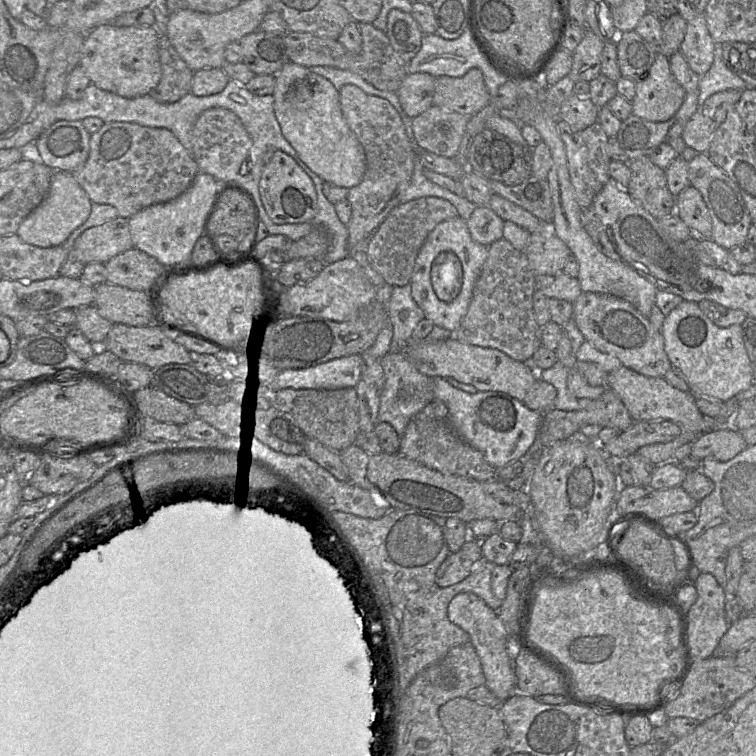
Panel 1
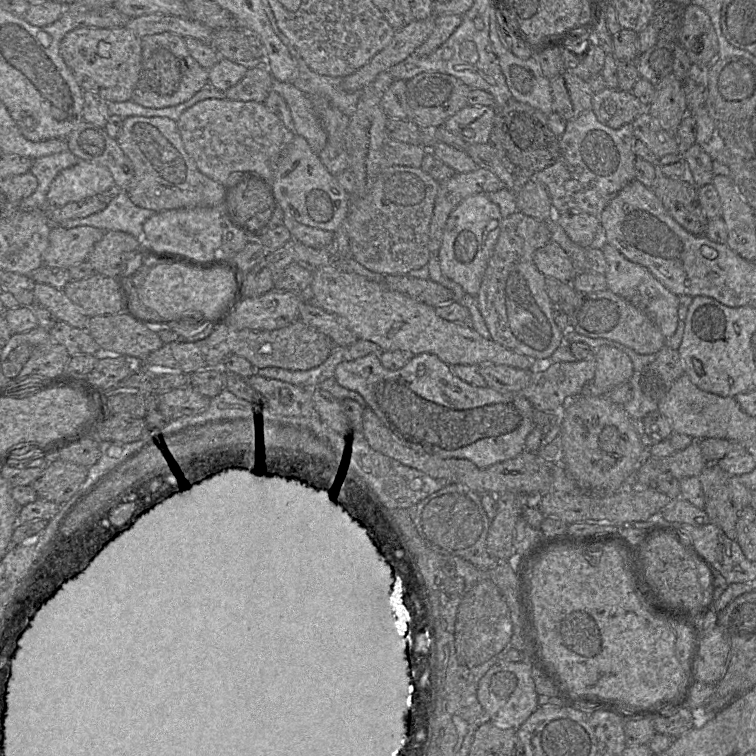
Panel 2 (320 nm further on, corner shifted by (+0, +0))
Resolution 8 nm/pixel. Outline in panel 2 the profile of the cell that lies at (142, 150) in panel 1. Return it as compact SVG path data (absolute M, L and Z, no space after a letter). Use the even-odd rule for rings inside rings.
M129 116L123 119L116 141L133 166L132 181L126 192L136 206L155 212L216 205L221 205L224 210L225 182L222 185L197 168L195 161L184 148L176 121L167 117Z

